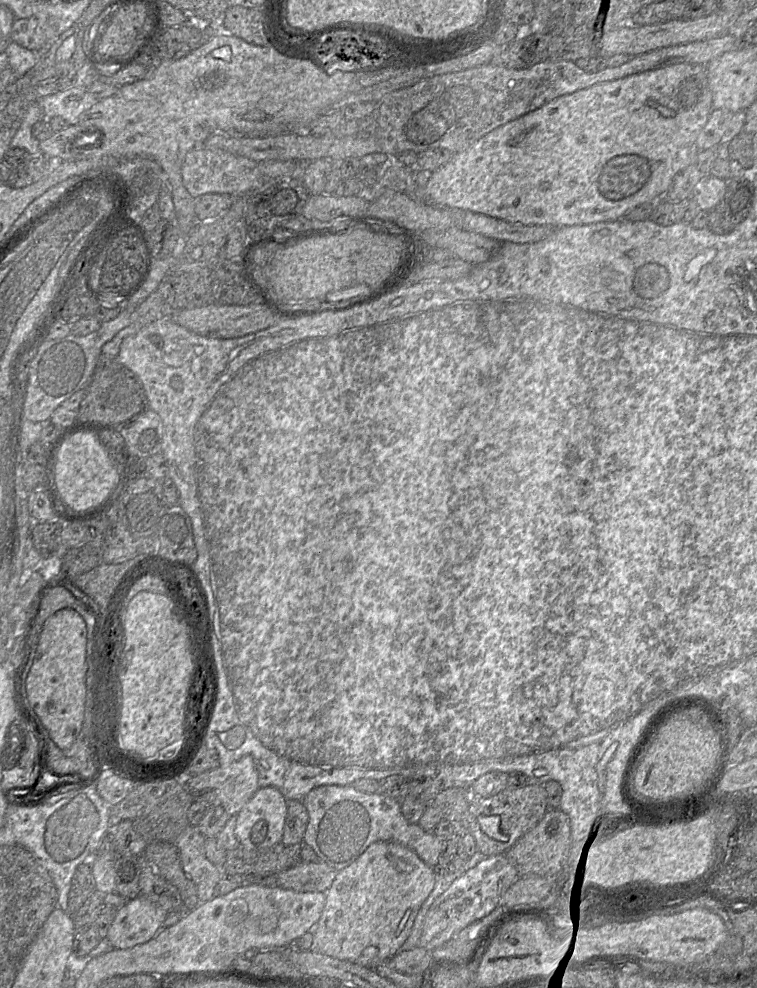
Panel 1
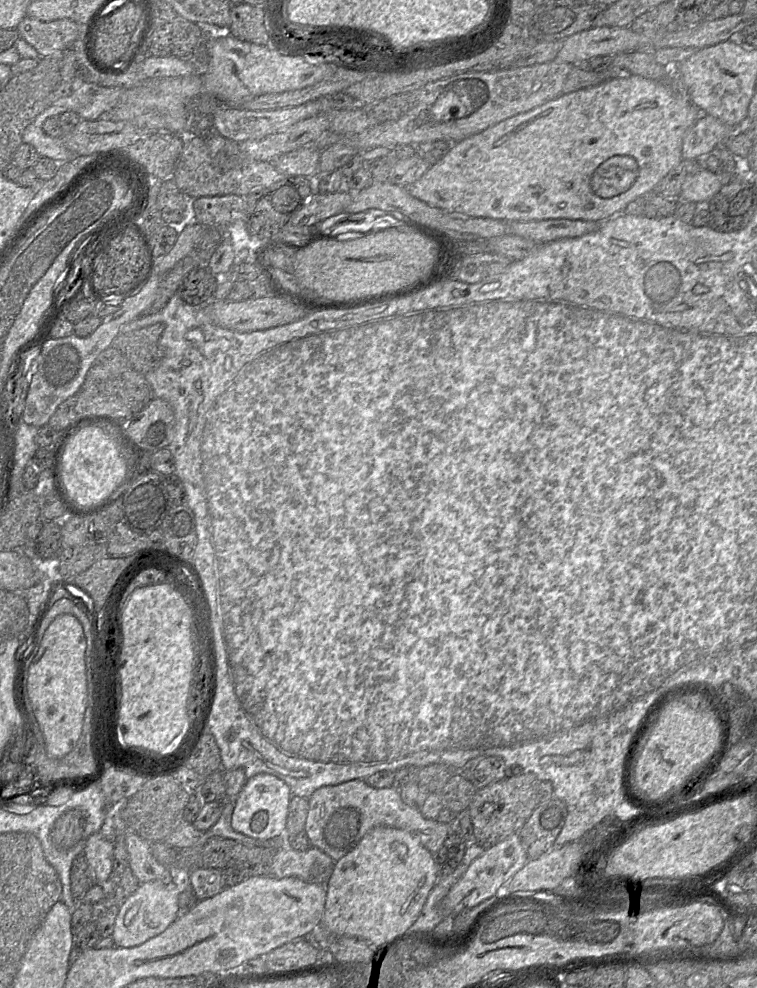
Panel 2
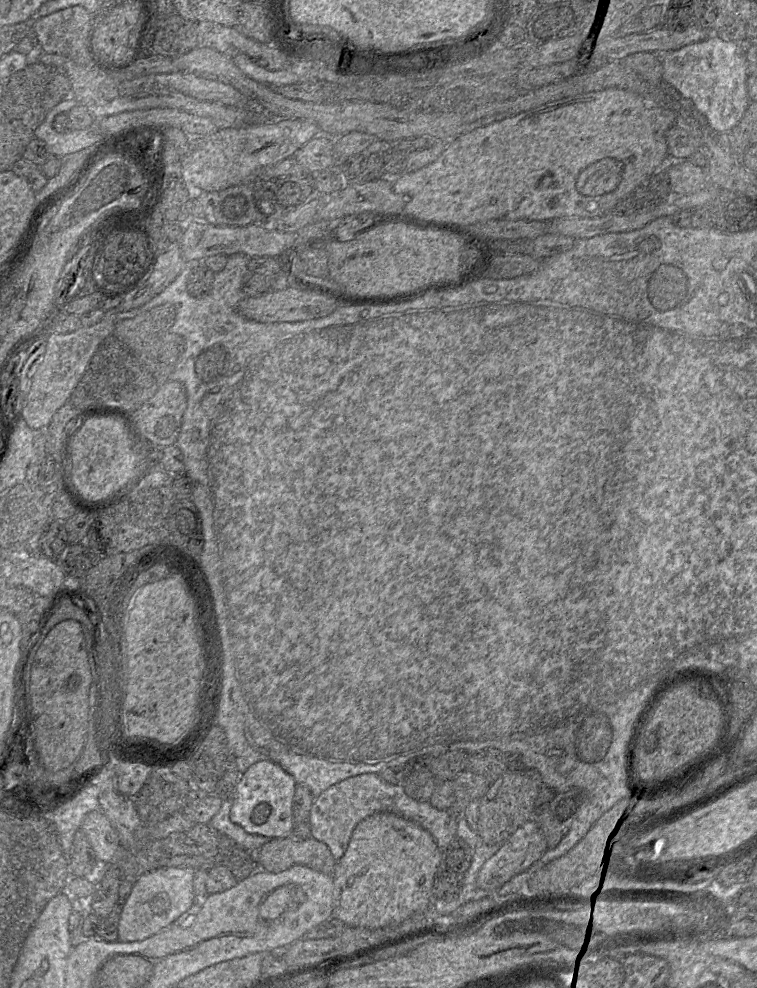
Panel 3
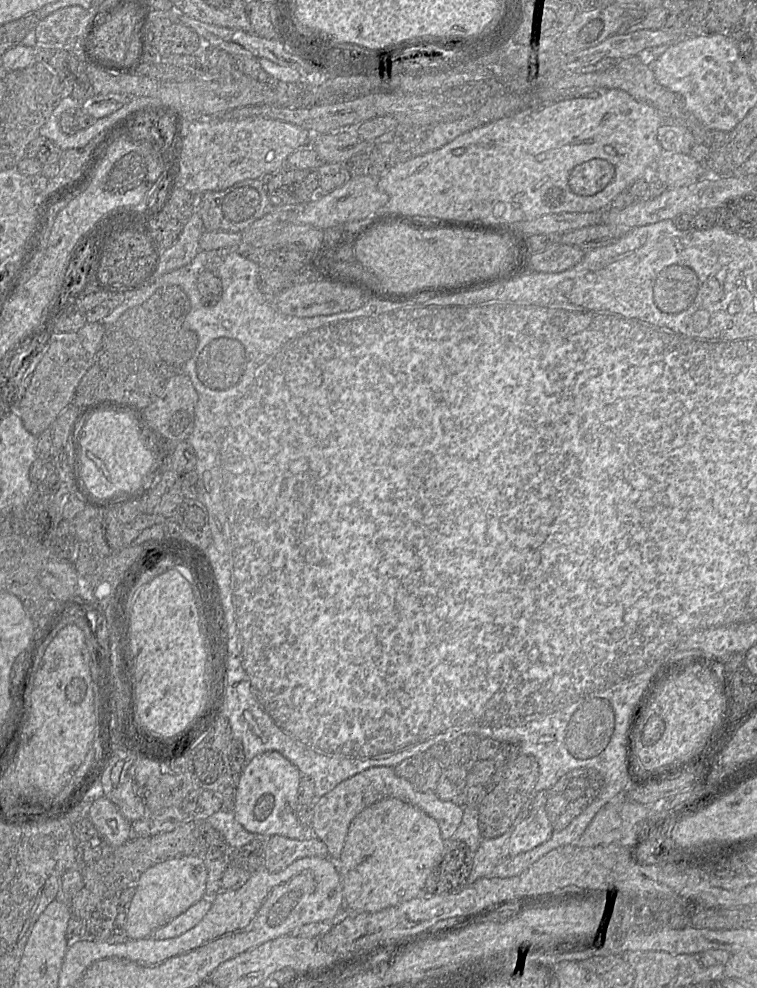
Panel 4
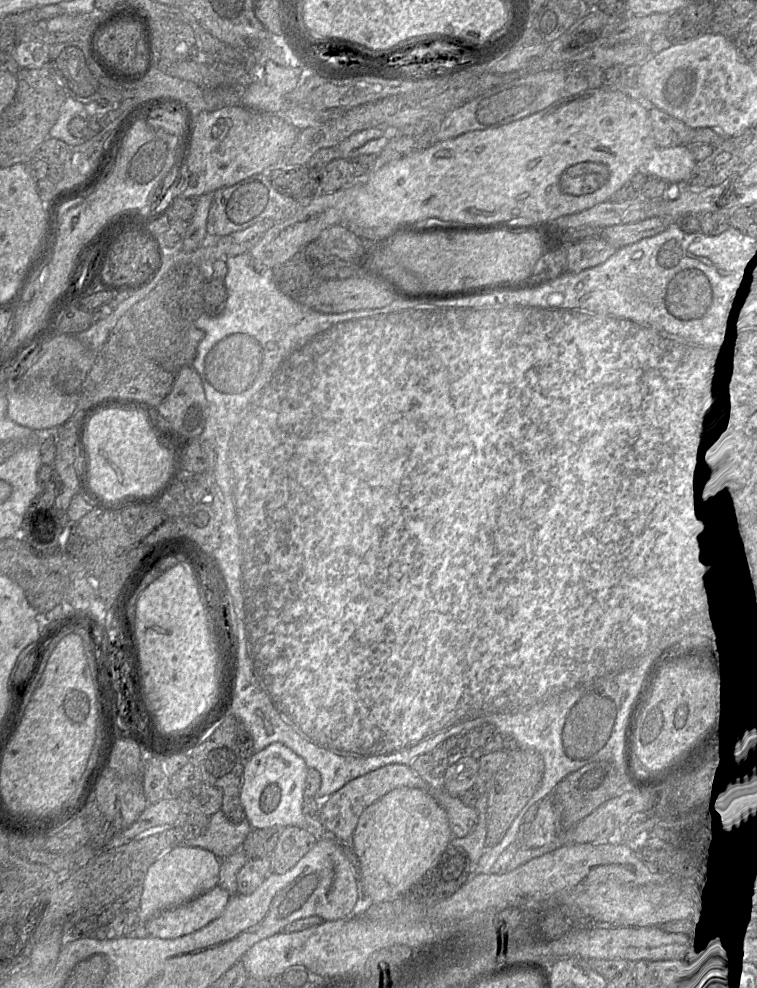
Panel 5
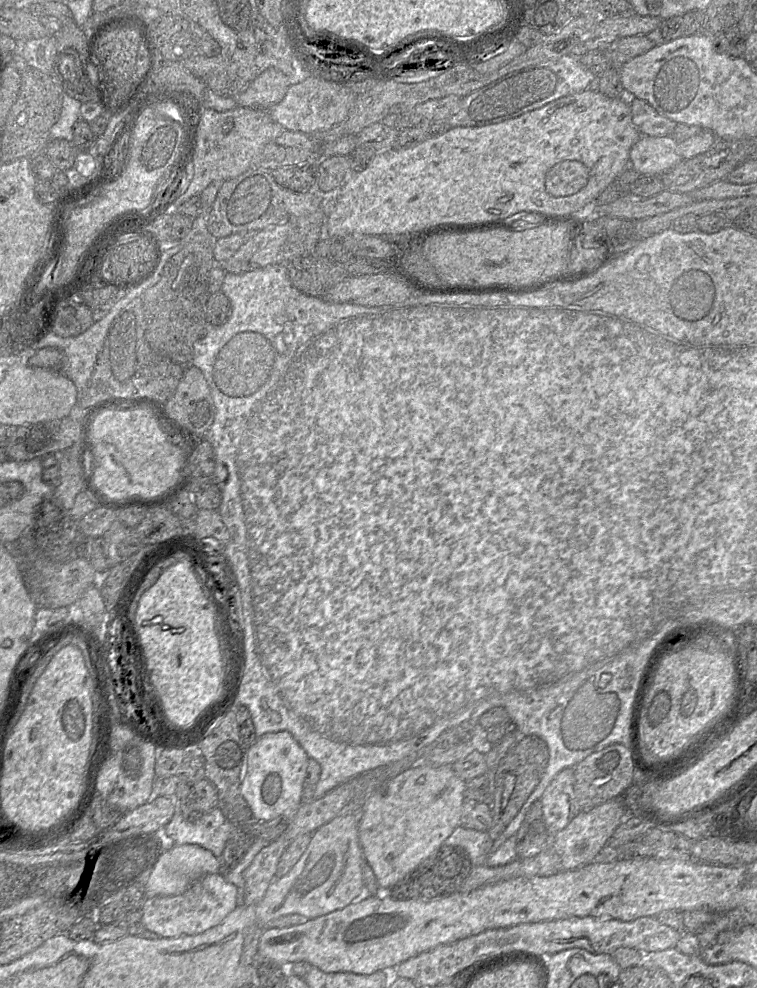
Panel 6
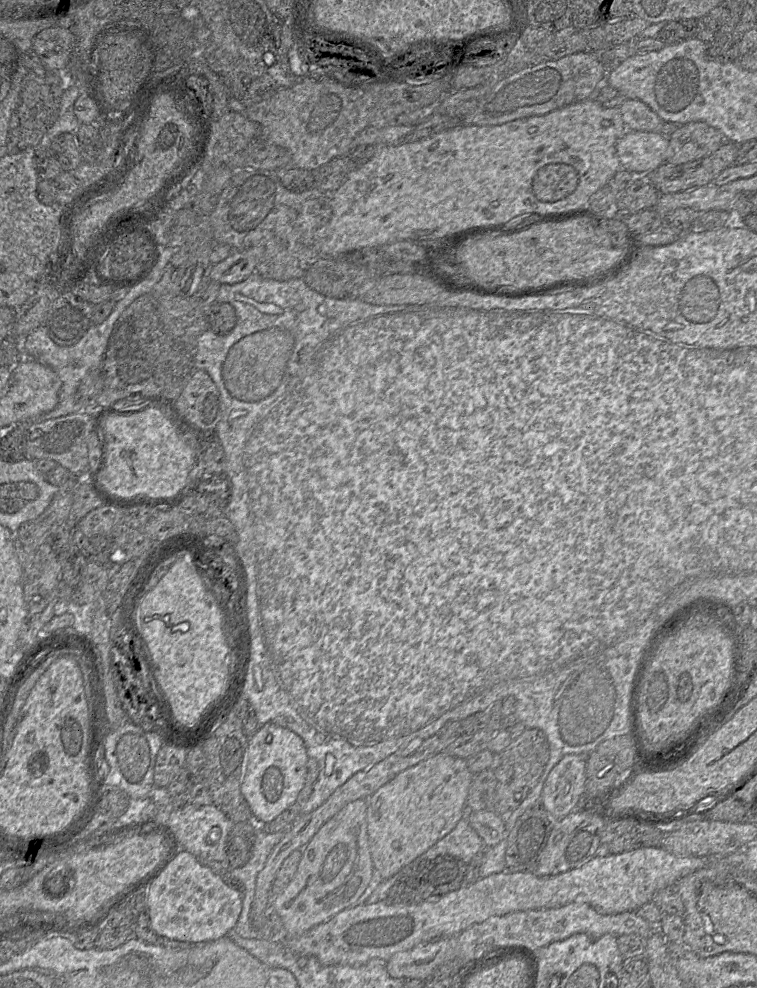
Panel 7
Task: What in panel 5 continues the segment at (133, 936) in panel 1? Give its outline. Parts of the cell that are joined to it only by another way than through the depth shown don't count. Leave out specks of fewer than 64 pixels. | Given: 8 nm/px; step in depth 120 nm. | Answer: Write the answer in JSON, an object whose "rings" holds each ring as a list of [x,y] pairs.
{"rings":[[[177,845],[157,858],[142,878],[142,894],[137,909],[142,922],[159,912],[180,906],[204,894],[217,885],[220,859],[201,847]]]}

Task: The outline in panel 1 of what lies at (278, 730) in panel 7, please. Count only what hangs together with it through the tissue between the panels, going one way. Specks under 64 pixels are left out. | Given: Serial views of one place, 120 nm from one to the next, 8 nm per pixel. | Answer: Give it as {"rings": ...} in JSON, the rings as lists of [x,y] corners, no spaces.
{"rings":[[[259,787],[237,813],[235,835],[238,841],[246,849],[267,849],[282,842],[287,811],[288,800],[278,788]]]}

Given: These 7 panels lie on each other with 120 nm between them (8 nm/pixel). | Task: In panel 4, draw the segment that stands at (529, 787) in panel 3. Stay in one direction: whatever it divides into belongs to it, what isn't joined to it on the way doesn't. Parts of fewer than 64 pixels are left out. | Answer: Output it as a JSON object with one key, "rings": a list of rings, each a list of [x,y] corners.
{"rings":[[[521,754],[518,758],[516,758],[514,761],[509,762],[508,764],[505,765],[499,765],[494,773],[494,775],[491,777],[491,779],[486,783],[483,784],[485,785],[485,791],[486,795],[481,801],[479,807],[478,807],[478,826],[479,826],[479,831],[481,834],[482,839],[494,839],[496,837],[499,837],[503,833],[506,833],[507,830],[514,824],[518,814],[523,810],[523,809],[529,809],[529,815],[530,815],[530,806],[531,806],[531,801],[533,801],[533,798],[535,796],[535,785],[537,782],[539,776],[539,764],[535,757],[531,755],[525,755]]]}

